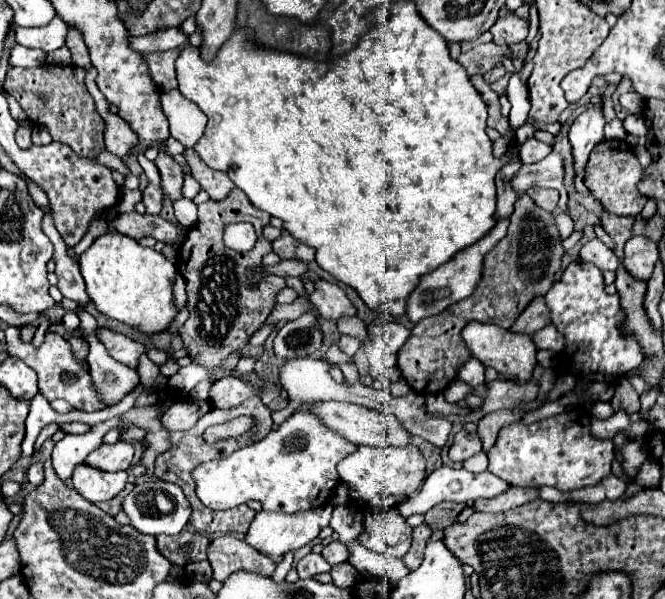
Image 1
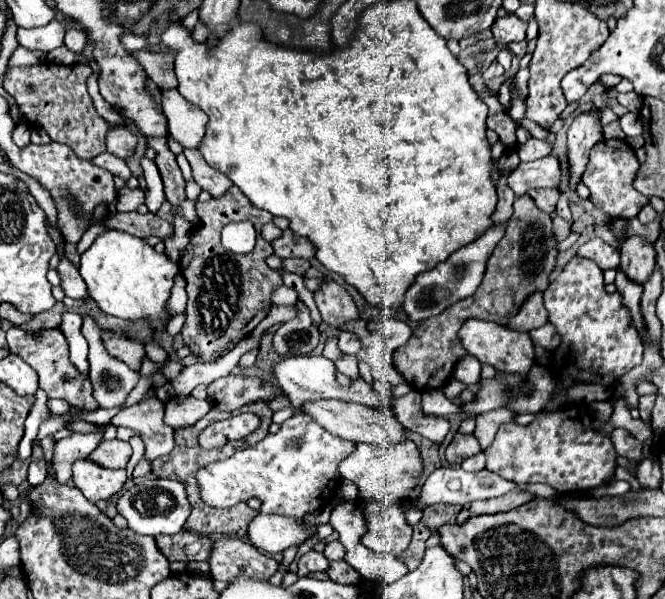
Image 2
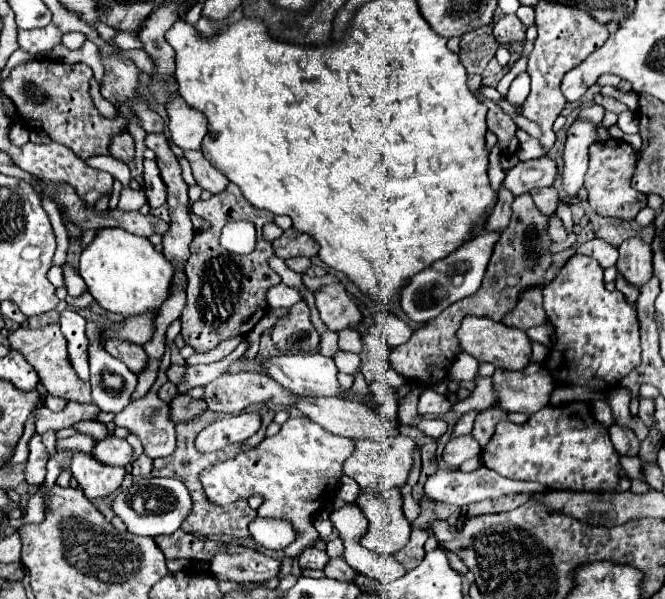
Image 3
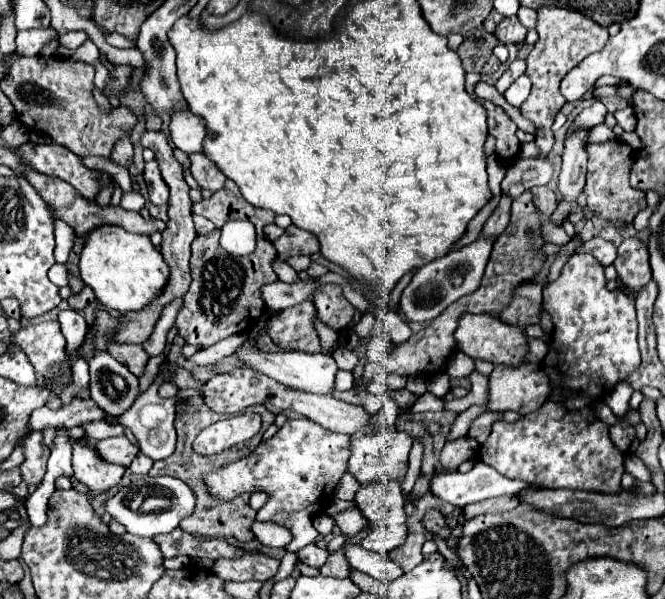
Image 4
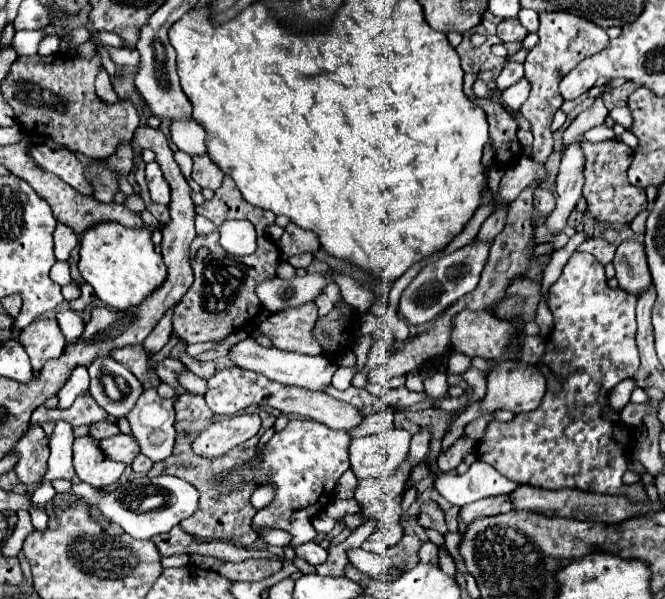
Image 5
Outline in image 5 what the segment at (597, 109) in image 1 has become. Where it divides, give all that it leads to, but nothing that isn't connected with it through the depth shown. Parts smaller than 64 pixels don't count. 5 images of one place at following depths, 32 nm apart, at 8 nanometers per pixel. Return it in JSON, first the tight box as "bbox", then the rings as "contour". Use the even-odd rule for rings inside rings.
{"bbox":[546,142,584,230],"contour":[[[580,142],[568,144],[562,156],[560,164],[560,174],[556,180],[556,210],[548,216],[546,226],[550,230],[562,230],[570,212],[574,210],[578,198],[582,196],[582,186],[584,186],[584,152],[580,148]]]}

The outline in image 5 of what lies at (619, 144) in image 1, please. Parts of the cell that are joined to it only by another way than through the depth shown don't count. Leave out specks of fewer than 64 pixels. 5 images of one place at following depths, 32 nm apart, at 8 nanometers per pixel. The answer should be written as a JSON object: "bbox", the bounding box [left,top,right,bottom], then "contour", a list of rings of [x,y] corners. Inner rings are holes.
{"bbox":[582,140,648,224],"contour":[[[606,140],[606,142],[598,142],[598,144],[584,142],[582,148],[586,154],[584,196],[588,200],[588,212],[596,220],[602,220],[602,222],[630,224],[642,210],[648,208],[644,190],[634,188],[626,176],[630,162],[632,162],[632,148],[620,140]]]}

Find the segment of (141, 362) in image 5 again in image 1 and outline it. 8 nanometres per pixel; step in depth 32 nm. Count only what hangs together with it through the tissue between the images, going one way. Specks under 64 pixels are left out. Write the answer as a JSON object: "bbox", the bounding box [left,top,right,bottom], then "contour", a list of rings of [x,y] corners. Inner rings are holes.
{"bbox":[96,328,144,368],"contour":[[[98,328],[96,338],[104,344],[104,348],[108,350],[108,354],[114,360],[118,360],[130,368],[138,366],[138,356],[144,352],[144,344],[140,344],[140,342],[136,342],[124,334],[112,332],[108,328]]]}

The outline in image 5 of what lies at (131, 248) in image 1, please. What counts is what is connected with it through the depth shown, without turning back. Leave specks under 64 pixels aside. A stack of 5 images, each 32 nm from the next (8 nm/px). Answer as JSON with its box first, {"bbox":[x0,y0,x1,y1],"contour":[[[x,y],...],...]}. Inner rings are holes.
{"bbox":[78,210,168,310],"contour":[[[144,210],[142,220],[150,228],[128,230],[122,224],[98,224],[82,236],[78,262],[80,274],[94,288],[96,296],[114,310],[128,310],[140,306],[154,290],[158,290],[164,284],[168,276],[168,268],[162,256],[154,250],[150,238],[152,228],[156,226],[156,218],[148,210]]]}

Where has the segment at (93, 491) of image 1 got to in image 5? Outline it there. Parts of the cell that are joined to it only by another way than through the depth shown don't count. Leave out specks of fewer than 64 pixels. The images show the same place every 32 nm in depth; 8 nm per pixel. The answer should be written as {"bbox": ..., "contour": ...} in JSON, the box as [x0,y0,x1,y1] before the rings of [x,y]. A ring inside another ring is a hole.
{"bbox":[74,436,124,490],"contour":[[[82,436],[74,440],[74,470],[82,482],[104,490],[120,480],[124,468],[124,464],[104,458],[94,438]]]}

